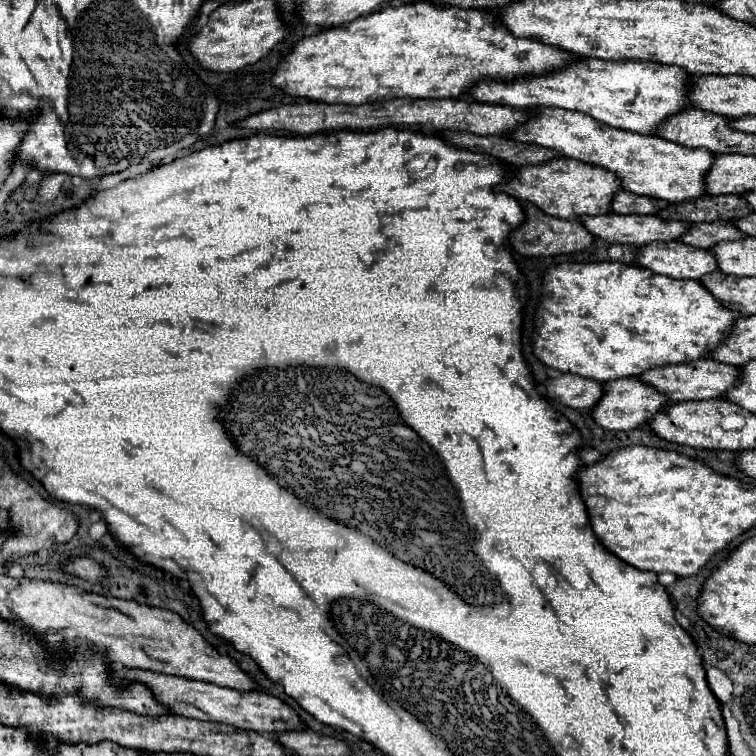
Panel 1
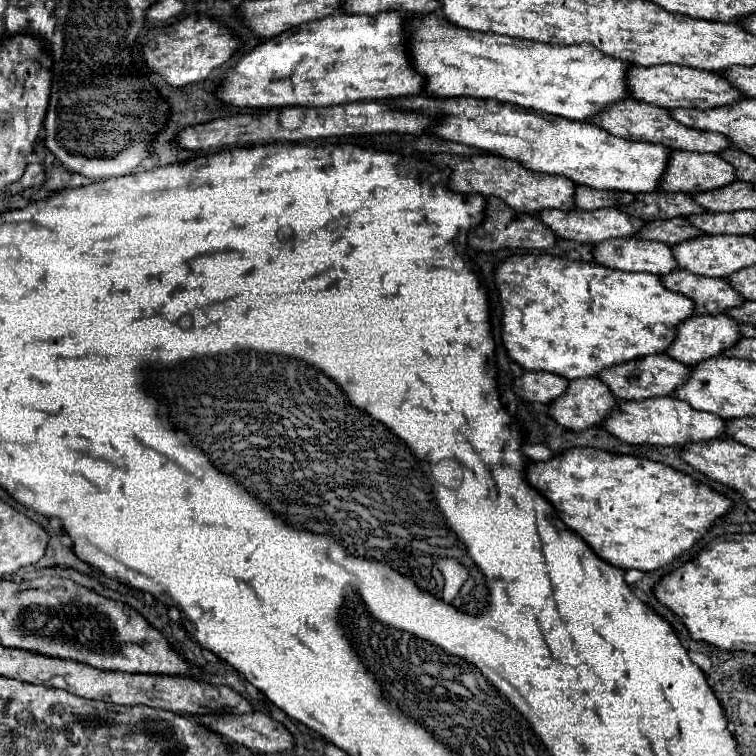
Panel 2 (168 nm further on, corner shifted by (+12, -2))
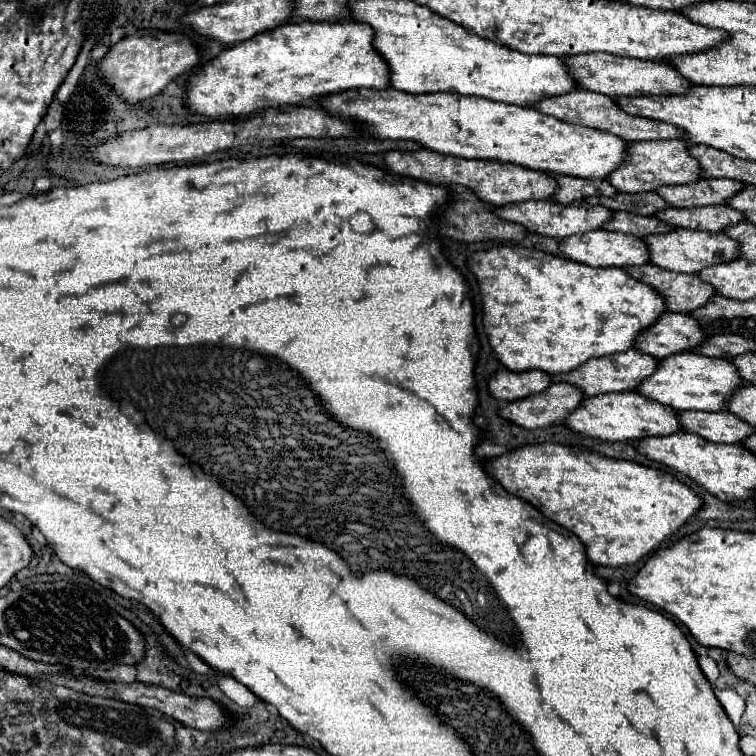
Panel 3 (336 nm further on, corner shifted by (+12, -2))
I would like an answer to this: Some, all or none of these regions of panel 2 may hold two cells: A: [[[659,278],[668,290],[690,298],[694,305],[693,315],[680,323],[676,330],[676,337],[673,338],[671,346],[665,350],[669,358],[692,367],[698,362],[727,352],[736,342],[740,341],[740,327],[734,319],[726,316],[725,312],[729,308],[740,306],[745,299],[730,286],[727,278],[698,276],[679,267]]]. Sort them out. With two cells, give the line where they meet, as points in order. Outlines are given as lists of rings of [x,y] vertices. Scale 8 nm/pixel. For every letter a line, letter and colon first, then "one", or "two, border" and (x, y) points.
A: two, border (694, 313), (709, 314), (724, 314)

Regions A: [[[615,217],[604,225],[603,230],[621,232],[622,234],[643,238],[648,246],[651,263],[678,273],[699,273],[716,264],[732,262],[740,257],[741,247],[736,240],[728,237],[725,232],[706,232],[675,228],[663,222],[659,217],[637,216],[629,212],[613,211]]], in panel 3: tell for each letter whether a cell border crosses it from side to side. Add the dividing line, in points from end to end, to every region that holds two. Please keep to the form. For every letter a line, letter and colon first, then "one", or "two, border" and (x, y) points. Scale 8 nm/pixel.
A: two, border (675, 229), (659, 233), (643, 238)

